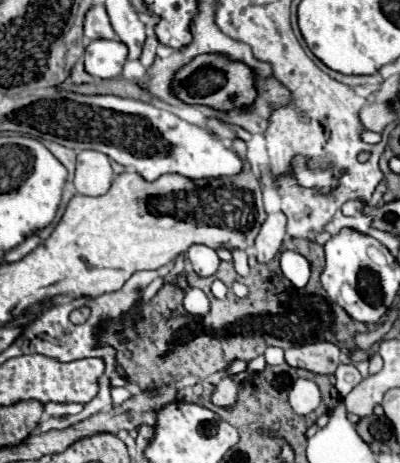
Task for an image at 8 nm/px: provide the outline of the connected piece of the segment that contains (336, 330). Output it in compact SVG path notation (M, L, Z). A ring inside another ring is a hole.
M287 240L287 250L297 250L299 254L303 254L307 260L311 260L311 280L309 284L299 290L295 288L281 272L279 268L279 258L271 260L269 264L259 264L255 260L255 256L251 254L249 256L249 276L247 278L241 278L235 270L233 270L233 264L231 262L221 262L219 264L219 270L217 274L209 276L209 278L199 278L193 270L187 272L187 280L189 280L189 286L193 288L201 288L209 300L211 300L211 312L201 318L201 330L199 332L191 332L191 330L175 330L171 326L171 320L173 316L187 316L185 310L183 310L183 292L181 290L175 290L175 286L171 284L165 284L149 304L143 306L143 322L137 326L137 330L133 330L129 326L129 322L123 326L123 324L109 324L101 334L99 334L99 342L101 344L111 344L117 348L117 368L121 372L123 378L127 378L129 382L135 382L139 384L143 390L153 390L153 388L161 388L165 384L175 384L179 378L187 376L187 374L193 374L193 376L209 376L213 374L215 370L225 370L227 364L231 360L253 360L257 356L261 356L265 352L265 348L269 346L277 346L277 348L293 348L297 344L309 344L309 342L317 342L317 340L327 340L327 342L333 342L337 344L345 354L349 354L353 360L367 360L371 356L373 350L369 352L361 352L355 348L353 344L353 336L357 332L367 332L367 330L373 330L373 326L369 324L361 324L361 322L353 322L335 302L327 300L327 292L323 292L323 286L319 284L319 276L323 272L323 246L319 246L317 242L313 240ZM217 280L221 280L229 292L227 292L227 298L225 300L217 300L213 294L211 294L211 284ZM233 280L241 280L249 286L249 294L247 298L237 298L233 296L231 292L231 284Z

